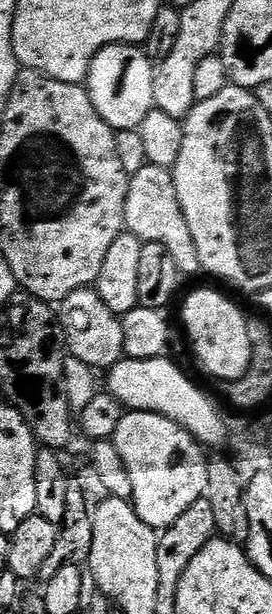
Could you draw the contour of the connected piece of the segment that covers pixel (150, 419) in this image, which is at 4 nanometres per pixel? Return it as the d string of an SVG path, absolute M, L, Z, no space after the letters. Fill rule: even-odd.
M146 410L125 412L111 440L119 448L119 456L123 456L127 476L131 476L131 501L143 524L164 532L191 504L206 497L209 466L206 451L178 422Z

